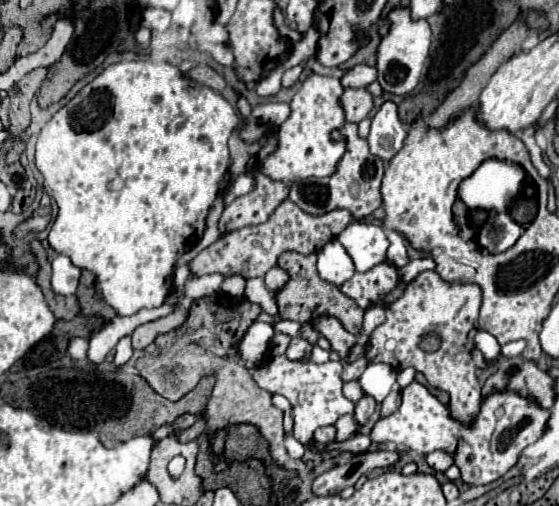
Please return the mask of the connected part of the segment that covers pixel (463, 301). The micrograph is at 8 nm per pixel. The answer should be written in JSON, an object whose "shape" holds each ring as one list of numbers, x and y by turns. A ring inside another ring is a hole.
{"shape":[[436,271,420,273,412,283,408,283,404,295,386,307,386,321,378,325,372,333,370,347,364,351,362,345,356,345,348,357,354,361,362,353,370,361,382,361,394,367,396,371,404,367,414,367,424,373,426,381,432,387,450,393,450,413,458,421,474,419,478,405,482,401,482,387,476,377,476,365,472,361,474,335,478,331,478,313,482,307,482,289,476,283,446,283],[436,333,442,339,440,349,426,353,418,347,420,339]]}

